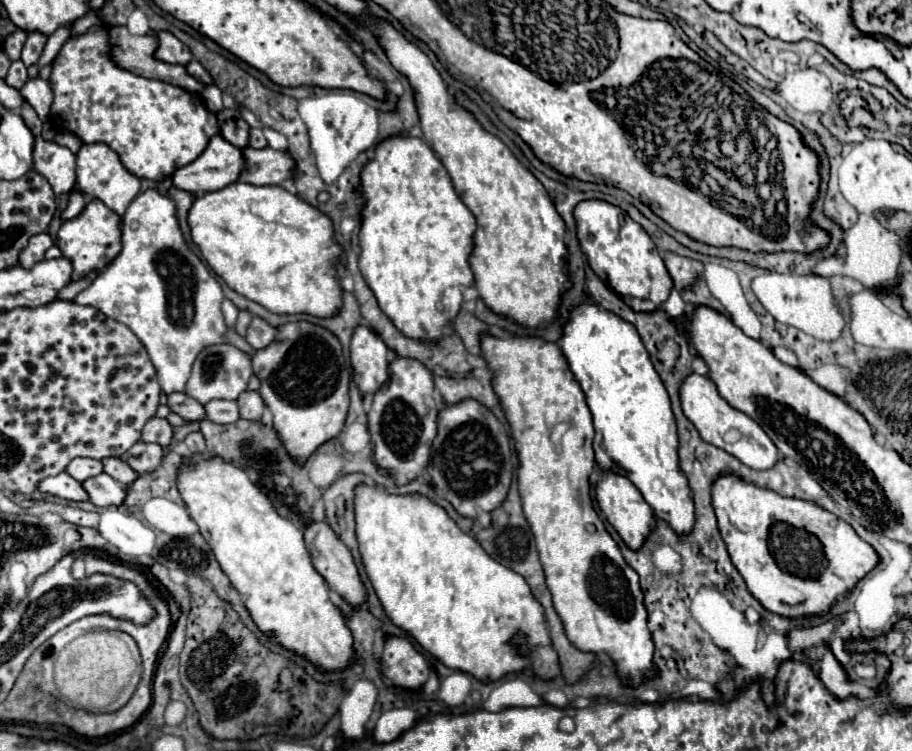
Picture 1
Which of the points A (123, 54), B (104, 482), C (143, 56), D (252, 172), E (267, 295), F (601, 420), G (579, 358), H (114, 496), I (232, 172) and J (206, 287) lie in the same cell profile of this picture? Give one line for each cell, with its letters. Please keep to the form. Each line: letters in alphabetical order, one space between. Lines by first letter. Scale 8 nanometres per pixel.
A C
B H
D
E
F G
I
J

